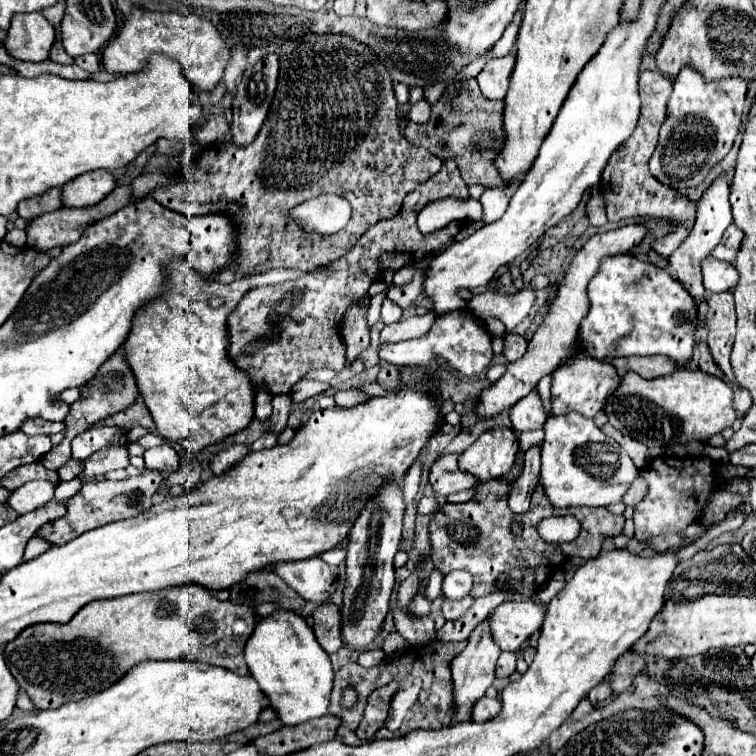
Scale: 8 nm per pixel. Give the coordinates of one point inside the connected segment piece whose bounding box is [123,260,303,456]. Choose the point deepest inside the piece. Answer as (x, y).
(178, 348)

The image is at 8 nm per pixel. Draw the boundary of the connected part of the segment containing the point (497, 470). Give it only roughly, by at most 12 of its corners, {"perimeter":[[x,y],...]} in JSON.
{"perimeter":[[493,426],[459,456],[487,482],[513,468],[517,434]]}

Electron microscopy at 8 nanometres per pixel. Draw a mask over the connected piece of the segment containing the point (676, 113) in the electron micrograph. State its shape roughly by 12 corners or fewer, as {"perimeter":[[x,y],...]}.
{"perimeter":[[675,78],[651,174],[705,180],[743,124],[743,78]]}

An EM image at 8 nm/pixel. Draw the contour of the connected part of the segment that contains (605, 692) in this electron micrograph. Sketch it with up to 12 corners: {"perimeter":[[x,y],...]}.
{"perimeter":[[607,682],[587,694],[593,706],[605,702],[611,696]]}

